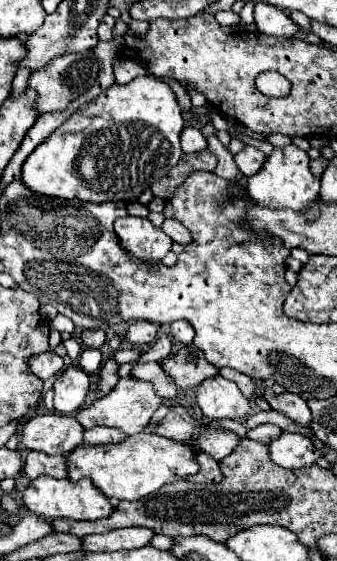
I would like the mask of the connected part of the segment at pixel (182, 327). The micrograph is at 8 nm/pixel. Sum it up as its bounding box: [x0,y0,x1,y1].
[169,320,195,344]

